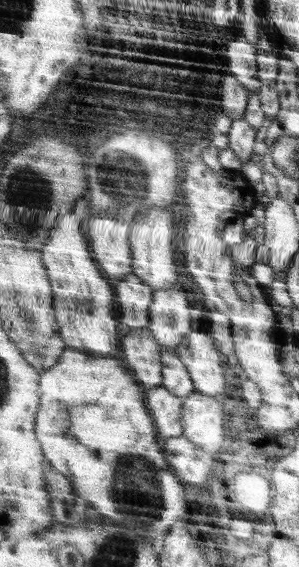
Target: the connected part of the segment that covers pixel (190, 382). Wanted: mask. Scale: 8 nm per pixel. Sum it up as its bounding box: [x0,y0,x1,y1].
[163,349,197,398]

